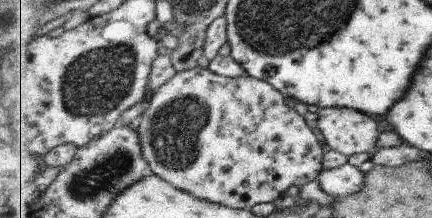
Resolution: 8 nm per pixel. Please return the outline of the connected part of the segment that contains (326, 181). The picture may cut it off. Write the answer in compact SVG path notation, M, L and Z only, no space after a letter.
M348 162L338 168L322 169L317 181L325 193L334 197L347 197L364 189L365 174Z

